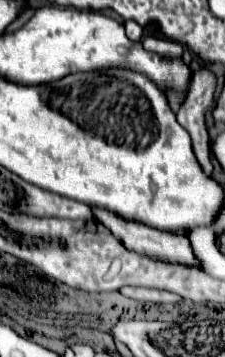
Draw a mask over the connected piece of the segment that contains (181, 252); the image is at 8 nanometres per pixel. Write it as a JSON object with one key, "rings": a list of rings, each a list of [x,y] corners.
{"rings":[[[91,207],[95,219],[105,225],[127,249],[133,249],[137,253],[145,253],[153,259],[163,261],[181,261],[183,265],[199,265],[193,257],[191,245],[187,237],[177,237],[167,231],[153,229],[145,223],[123,219],[113,211]]]}

